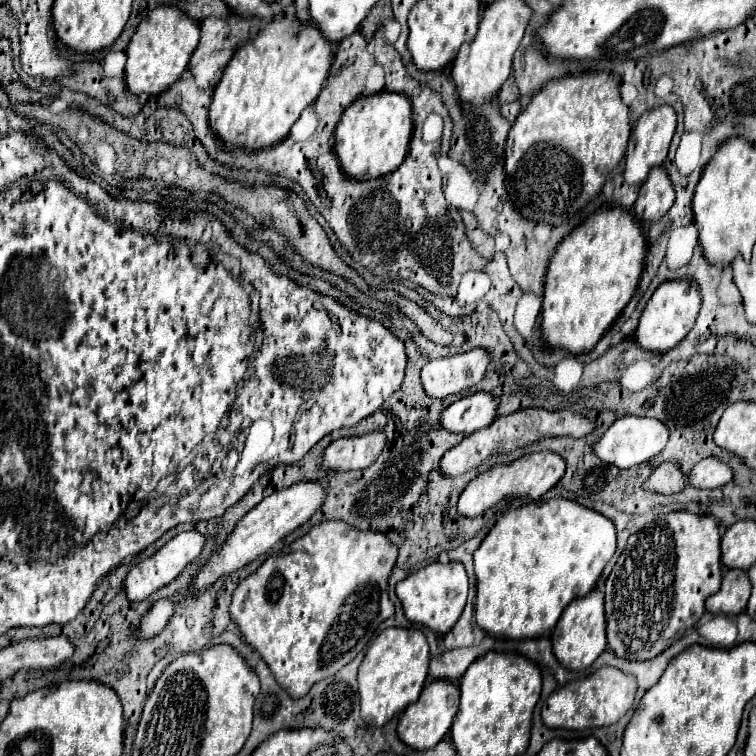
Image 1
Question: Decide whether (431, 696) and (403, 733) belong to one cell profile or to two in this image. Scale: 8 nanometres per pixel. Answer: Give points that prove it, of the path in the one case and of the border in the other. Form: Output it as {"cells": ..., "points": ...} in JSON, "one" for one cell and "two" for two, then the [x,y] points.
{"cells":"one","points":[[401,729]]}

